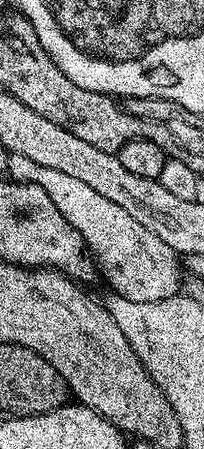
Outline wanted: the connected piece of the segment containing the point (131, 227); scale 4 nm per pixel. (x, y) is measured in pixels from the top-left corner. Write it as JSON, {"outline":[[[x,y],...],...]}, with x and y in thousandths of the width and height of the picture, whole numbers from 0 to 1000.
{"outline":[[[466,423],[451,425],[451,459],[431,459],[431,441],[412,441],[392,486],[324,483],[333,477],[309,481],[319,501],[392,523],[466,595],[510,610],[554,653],[618,668],[755,675],[765,668],[848,664],[887,648],[892,588],[863,557]]]}

